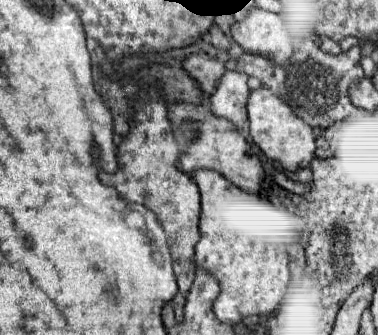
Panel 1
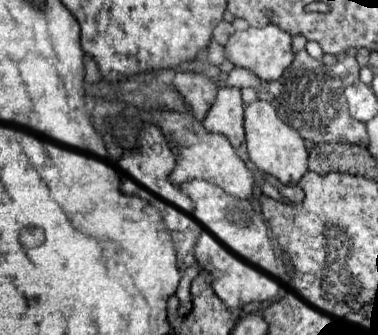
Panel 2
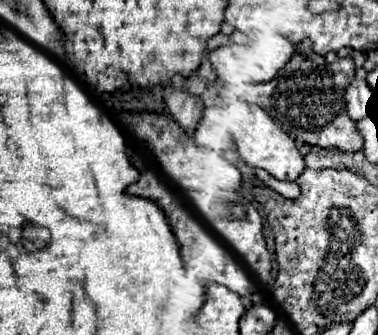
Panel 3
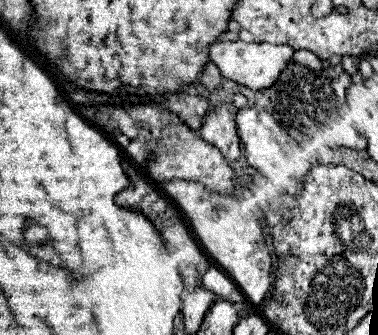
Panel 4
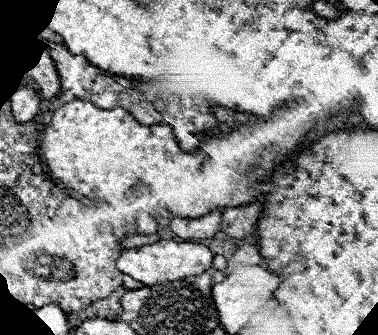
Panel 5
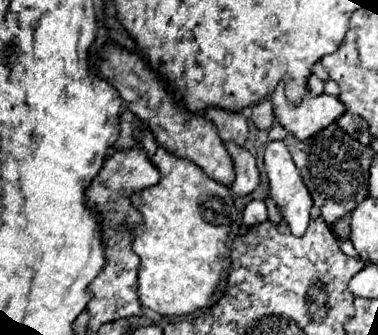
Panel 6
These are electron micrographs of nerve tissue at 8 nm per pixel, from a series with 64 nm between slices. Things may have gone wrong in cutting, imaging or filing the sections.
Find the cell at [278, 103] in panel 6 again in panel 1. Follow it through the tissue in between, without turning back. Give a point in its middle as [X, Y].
[263, 33]

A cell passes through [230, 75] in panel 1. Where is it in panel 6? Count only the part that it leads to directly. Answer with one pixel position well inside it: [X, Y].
[247, 178]

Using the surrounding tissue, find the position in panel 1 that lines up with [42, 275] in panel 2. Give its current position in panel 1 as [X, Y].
[38, 283]

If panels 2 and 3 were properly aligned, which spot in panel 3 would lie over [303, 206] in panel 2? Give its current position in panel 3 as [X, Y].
[301, 197]

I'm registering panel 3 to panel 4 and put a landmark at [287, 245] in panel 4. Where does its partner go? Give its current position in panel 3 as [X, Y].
[286, 244]

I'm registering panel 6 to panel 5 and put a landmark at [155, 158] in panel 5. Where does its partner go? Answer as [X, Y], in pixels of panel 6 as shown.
[179, 205]

